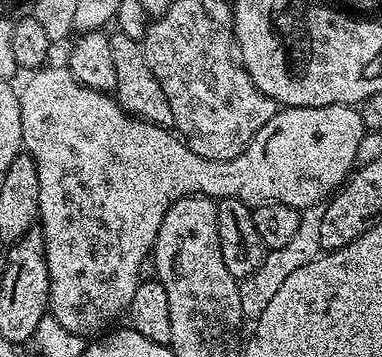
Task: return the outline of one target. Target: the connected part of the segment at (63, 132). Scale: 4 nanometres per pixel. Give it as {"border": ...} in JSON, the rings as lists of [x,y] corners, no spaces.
{"border":[[[47,65],[42,69],[36,70],[30,76],[32,79],[24,85],[23,91],[21,87],[21,90],[18,92],[19,108],[21,109],[21,133],[23,134],[23,145],[26,154],[33,157],[35,168],[37,169],[37,181],[39,182],[38,226],[43,232],[45,257],[49,265],[49,281],[51,282],[49,314],[63,325],[65,329],[69,329],[69,333],[73,333],[74,335],[82,335],[84,337],[98,336],[100,333],[106,332],[114,324],[111,323],[114,319],[119,319],[122,315],[124,318],[130,312],[133,293],[137,293],[141,282],[139,270],[142,269],[143,262],[146,261],[147,263],[149,256],[152,254],[152,246],[155,238],[158,237],[158,230],[161,229],[162,219],[165,217],[166,211],[170,209],[171,203],[177,202],[183,196],[197,194],[207,196],[214,201],[220,199],[240,199],[248,205],[284,203],[290,207],[300,209],[312,206],[314,203],[322,203],[332,192],[342,187],[352,174],[355,166],[355,158],[357,157],[357,145],[360,144],[361,137],[365,132],[358,110],[351,105],[283,107],[276,110],[275,116],[269,121],[265,121],[265,125],[261,125],[261,129],[257,129],[253,141],[249,141],[249,145],[236,159],[226,159],[223,163],[216,163],[207,160],[205,157],[201,157],[197,153],[193,153],[193,149],[189,149],[182,138],[178,134],[172,133],[166,126],[150,123],[147,119],[129,114],[120,105],[119,100],[115,98],[114,94],[81,85],[77,81],[77,77],[73,77],[73,73],[67,70],[66,66],[51,66]]]}

